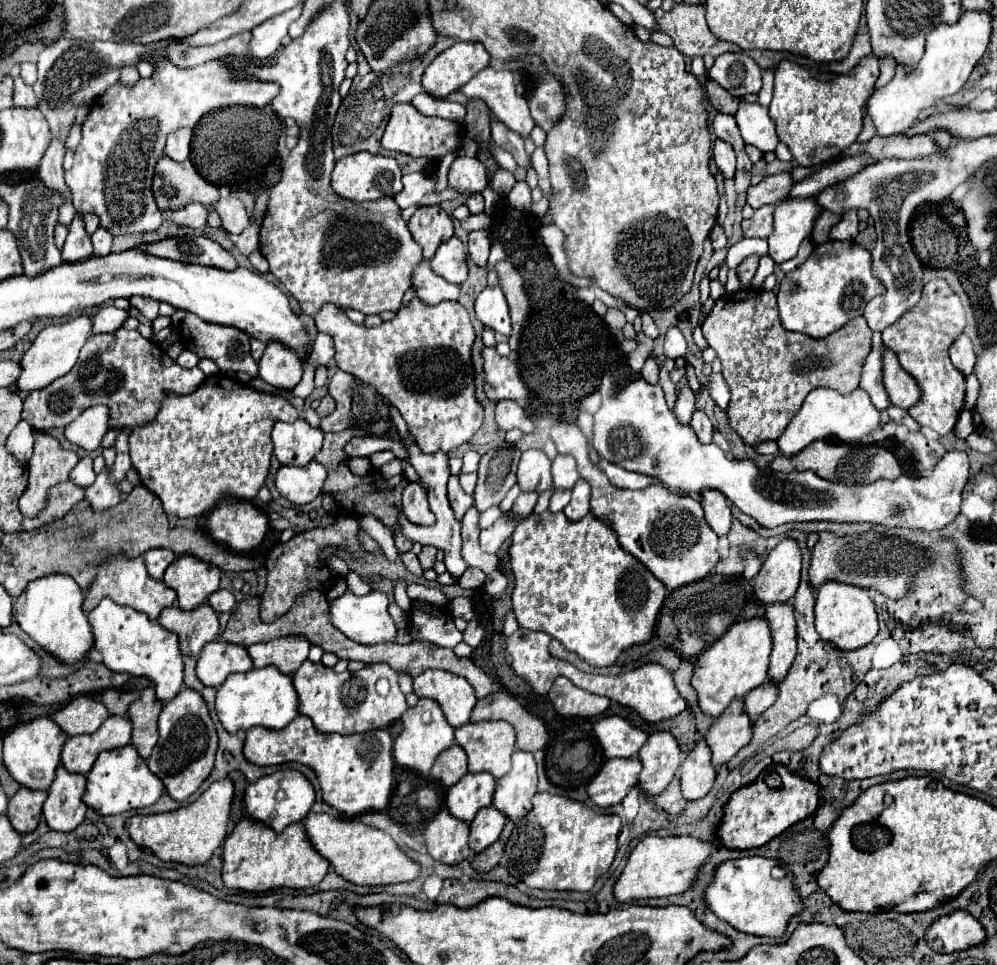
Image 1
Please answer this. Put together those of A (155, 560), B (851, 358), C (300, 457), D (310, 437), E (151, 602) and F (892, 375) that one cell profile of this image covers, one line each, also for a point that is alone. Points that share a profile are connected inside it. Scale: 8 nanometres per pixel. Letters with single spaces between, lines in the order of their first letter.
A
B
C D
E
F

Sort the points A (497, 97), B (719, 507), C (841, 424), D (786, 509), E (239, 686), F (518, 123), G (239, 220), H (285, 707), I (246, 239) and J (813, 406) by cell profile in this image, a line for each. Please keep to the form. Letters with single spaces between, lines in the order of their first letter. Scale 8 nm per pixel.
A F
B
C J
D
E H
G
I

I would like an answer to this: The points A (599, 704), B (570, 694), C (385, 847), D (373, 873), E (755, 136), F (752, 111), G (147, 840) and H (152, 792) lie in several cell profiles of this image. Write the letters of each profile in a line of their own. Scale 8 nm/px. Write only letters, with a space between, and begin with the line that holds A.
A B
C D
E F
G
H

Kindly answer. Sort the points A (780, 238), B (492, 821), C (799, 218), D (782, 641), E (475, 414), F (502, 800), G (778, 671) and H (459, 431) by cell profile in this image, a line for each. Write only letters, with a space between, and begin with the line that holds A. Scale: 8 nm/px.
A C
B
D G
E H
F

